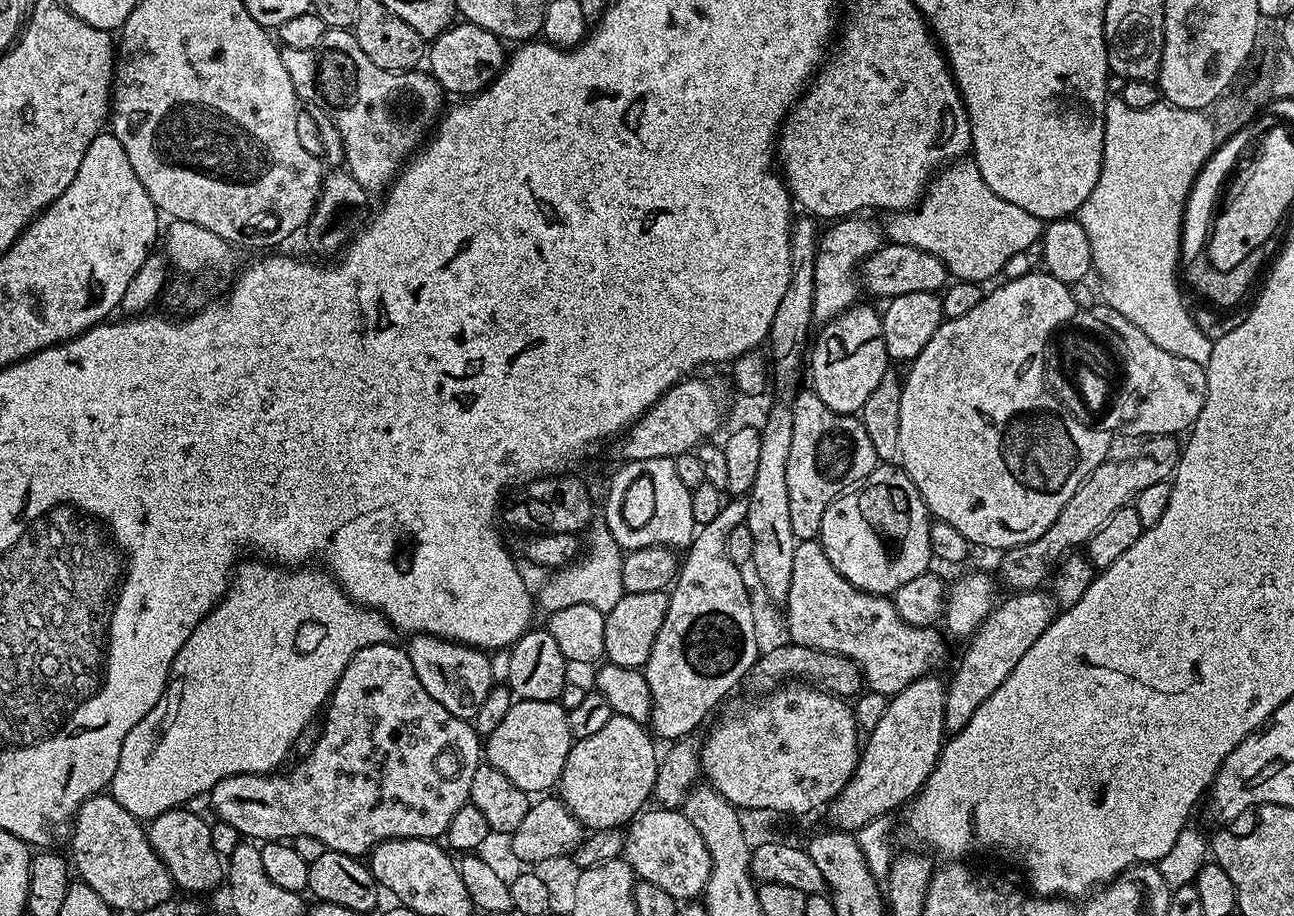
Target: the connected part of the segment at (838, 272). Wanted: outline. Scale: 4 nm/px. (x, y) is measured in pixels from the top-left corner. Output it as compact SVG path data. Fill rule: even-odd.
M857 214L847 218L840 218L831 226L823 229L820 244L816 248L814 262L814 306L813 317L817 321L827 322L842 314L853 304L857 303L862 284L858 279L858 269L863 261L867 260L882 247L882 228L872 220L863 220L863 215ZM836 224L836 225L835 225ZM881 236L881 240L880 240Z

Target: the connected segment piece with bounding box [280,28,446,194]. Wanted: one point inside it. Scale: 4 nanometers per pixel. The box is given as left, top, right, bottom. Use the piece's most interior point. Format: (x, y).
(383, 115)

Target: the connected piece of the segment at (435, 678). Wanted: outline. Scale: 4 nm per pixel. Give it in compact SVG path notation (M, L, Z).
M416 634L406 644L410 658L410 666L414 666L414 674L418 674L418 682L426 686L426 694L434 698L434 702L442 702L450 714L469 722L475 721L482 702L486 702L486 694L494 687L492 679L492 662L487 651L471 648L469 644L458 644L444 640L440 636Z

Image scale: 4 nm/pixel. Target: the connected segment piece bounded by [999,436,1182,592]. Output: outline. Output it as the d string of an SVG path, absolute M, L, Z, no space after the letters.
M1149 436L1143 441L1144 452L1136 452L1125 460L1109 458L1098 467L1078 486L1074 498L1066 502L1062 514L1034 542L1026 542L1022 546L1014 546L1003 553L1000 560L1000 576L1004 584L1012 592L1030 592L1041 587L1044 579L1047 581L1050 570L1055 569L1065 555L1079 546L1087 545L1088 540L1110 522L1110 517L1117 510L1129 507L1135 501L1136 495L1146 486L1154 486L1154 482L1168 480L1176 470L1180 461L1181 441L1176 436Z

